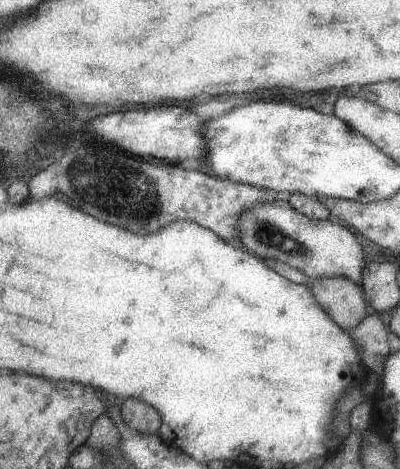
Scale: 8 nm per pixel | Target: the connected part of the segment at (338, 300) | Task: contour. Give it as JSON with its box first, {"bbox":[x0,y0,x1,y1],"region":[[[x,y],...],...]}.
{"bbox":[310,278,371,331],"region":[[[319,278],[313,281],[310,288],[321,307],[344,330],[353,331],[371,314],[364,289],[349,278]]]}

